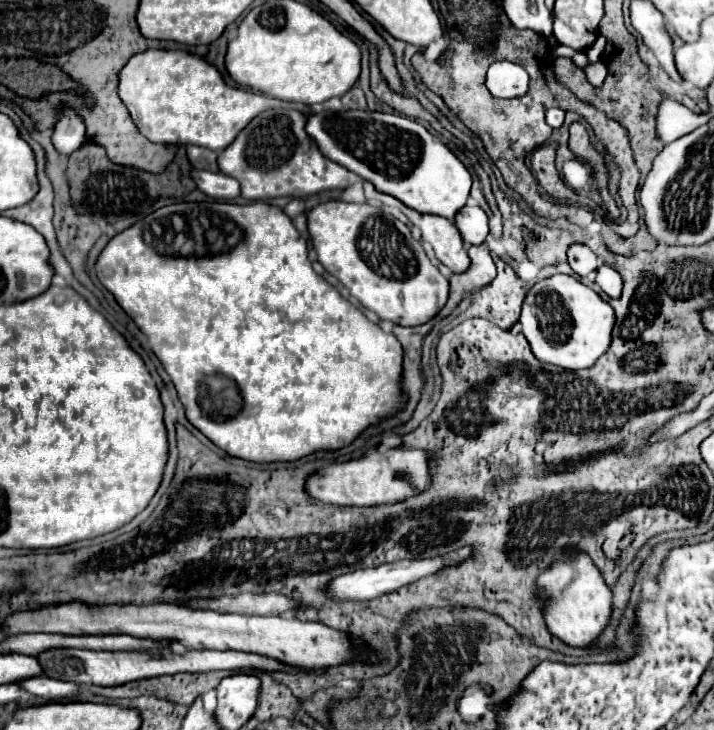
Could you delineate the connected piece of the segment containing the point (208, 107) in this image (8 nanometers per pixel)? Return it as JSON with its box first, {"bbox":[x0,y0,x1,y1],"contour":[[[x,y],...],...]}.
{"bbox":[118,50,276,152],"contour":[[[146,50],[146,52],[134,54],[134,58],[130,58],[118,74],[118,96],[128,108],[134,124],[138,126],[138,132],[150,142],[182,144],[182,146],[194,144],[194,146],[210,148],[214,152],[222,152],[230,144],[230,140],[234,140],[236,134],[254,116],[276,106],[274,98],[256,94],[252,90],[226,86],[214,66],[180,50]]]}

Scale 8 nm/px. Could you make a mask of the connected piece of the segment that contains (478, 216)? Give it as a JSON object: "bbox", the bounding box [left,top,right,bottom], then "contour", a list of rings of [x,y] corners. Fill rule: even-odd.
{"bbox":[454,206,488,244],"contour":[[[464,206],[454,218],[466,244],[482,244],[488,236],[488,216],[480,206]]]}

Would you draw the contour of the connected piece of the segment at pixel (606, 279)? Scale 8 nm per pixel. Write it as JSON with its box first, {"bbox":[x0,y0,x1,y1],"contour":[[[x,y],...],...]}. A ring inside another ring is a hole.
{"bbox":[596,264,622,298],"contour":[[[602,264],[598,266],[596,270],[596,284],[600,286],[600,290],[604,290],[610,298],[618,298],[622,294],[622,278],[620,274],[608,266],[608,264]]]}

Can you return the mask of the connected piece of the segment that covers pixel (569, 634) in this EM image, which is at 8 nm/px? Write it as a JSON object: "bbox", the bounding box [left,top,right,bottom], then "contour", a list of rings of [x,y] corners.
{"bbox":[536,550,612,648],"contour":[[[568,550],[562,560],[552,564],[542,576],[536,580],[536,588],[542,598],[548,600],[548,608],[544,612],[546,624],[554,636],[564,640],[568,646],[590,648],[598,636],[606,630],[612,618],[612,590],[606,586],[602,574],[592,564],[586,554],[576,554]]]}

